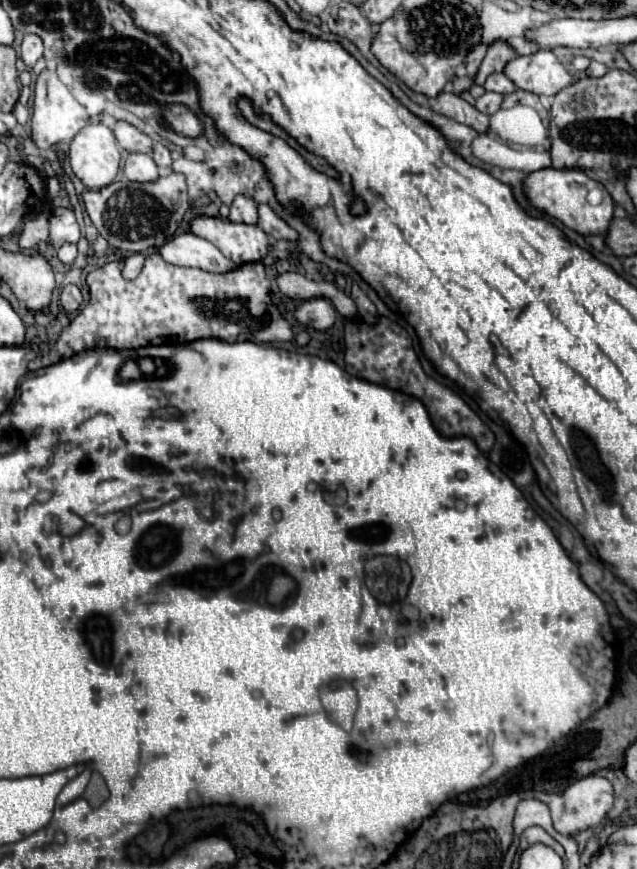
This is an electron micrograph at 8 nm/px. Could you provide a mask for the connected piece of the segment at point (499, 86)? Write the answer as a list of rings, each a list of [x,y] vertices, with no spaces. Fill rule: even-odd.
[[[493,73],[493,75],[489,75],[489,79],[485,81],[485,89],[487,89],[487,91],[497,91],[497,93],[501,93],[501,95],[509,95],[509,93],[515,91],[515,83],[513,83],[509,77],[505,77],[503,73]]]

